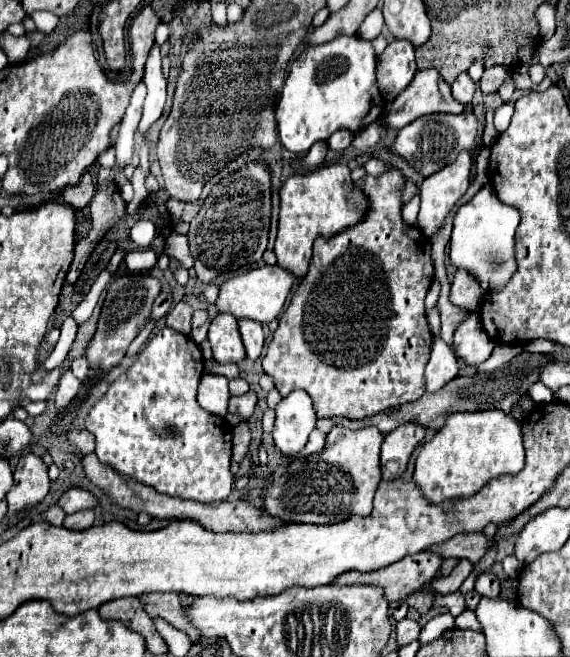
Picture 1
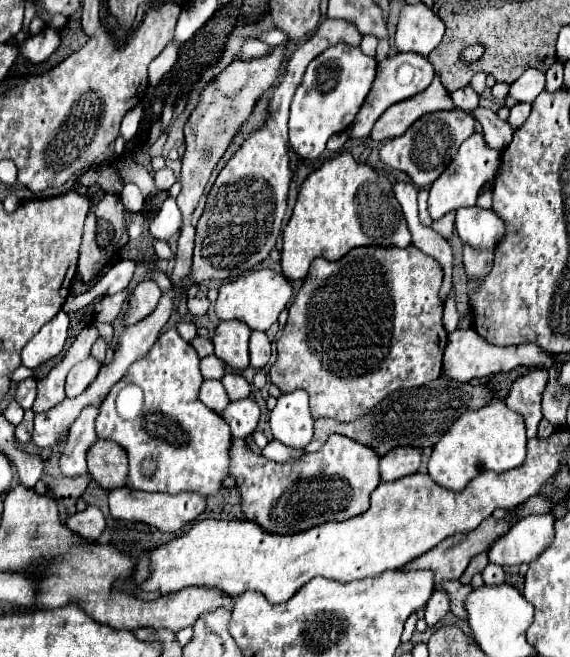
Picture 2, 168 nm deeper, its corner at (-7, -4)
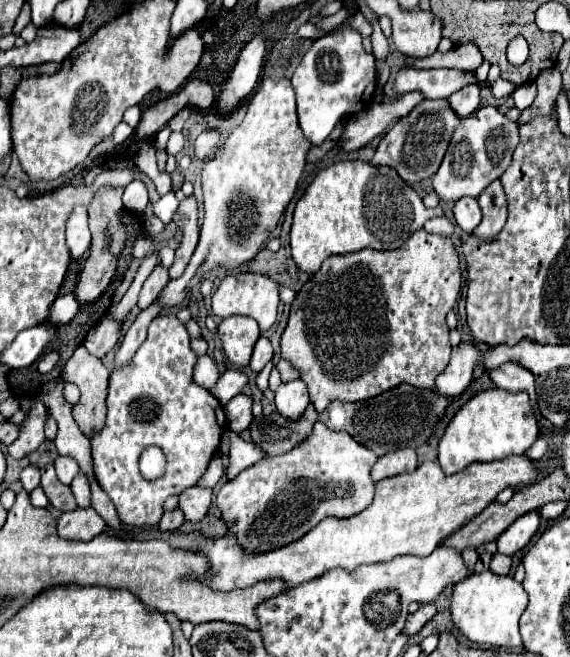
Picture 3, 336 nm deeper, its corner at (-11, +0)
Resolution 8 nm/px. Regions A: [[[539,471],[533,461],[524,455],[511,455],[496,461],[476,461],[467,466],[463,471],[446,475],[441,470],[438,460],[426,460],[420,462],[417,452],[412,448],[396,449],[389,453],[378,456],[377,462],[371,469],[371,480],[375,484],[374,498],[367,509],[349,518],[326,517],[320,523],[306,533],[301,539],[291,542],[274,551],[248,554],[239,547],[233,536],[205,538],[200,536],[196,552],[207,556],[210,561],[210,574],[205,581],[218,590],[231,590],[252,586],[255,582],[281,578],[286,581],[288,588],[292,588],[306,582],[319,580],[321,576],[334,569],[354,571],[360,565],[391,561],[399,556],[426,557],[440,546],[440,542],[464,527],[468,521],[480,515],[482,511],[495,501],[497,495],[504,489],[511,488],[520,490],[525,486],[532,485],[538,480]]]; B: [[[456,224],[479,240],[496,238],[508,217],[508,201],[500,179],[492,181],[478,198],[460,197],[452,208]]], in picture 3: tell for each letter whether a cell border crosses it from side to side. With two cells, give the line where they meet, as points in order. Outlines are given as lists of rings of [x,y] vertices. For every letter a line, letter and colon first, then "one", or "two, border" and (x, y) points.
A: two, border (420, 462), (409, 472), (381, 478), (375, 484)
B: two, border (477, 198), (476, 201), (481, 211), (481, 219), (472, 231), (472, 234)

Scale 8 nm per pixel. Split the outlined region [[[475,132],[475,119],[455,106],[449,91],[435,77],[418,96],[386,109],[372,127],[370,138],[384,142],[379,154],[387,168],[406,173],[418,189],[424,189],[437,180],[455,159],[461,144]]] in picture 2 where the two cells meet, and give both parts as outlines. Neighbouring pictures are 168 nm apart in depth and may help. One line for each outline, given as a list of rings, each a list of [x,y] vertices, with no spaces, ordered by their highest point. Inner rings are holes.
[[[435,77],[429,87],[418,93],[418,96],[399,101],[386,109],[372,127],[370,138],[377,142],[386,142],[401,137],[423,115],[451,110],[457,110],[457,106],[449,91],[444,89],[443,83]]]
[[[460,110],[423,115],[401,137],[389,139],[379,150],[381,161],[391,170],[406,173],[418,189],[429,188],[455,159],[459,147],[475,133],[475,119]]]

